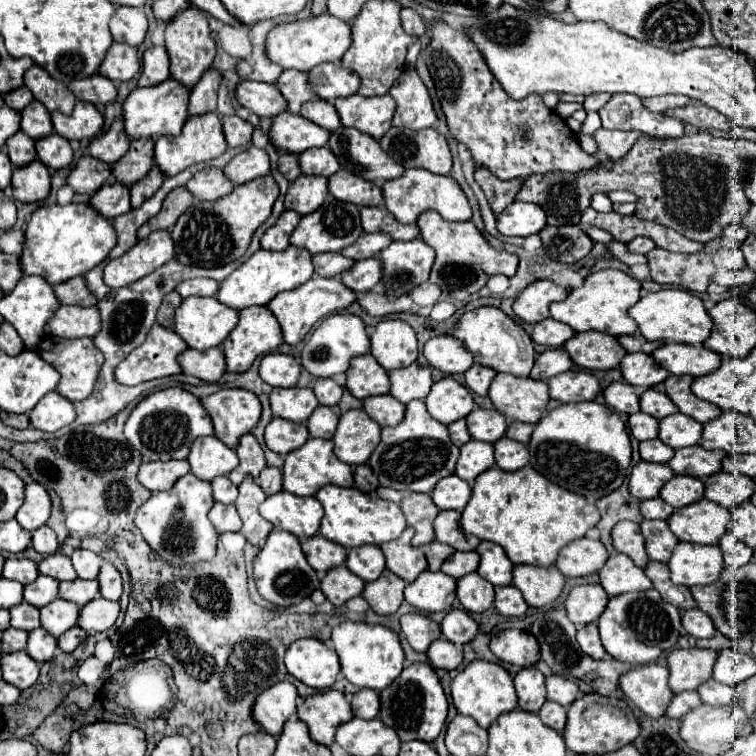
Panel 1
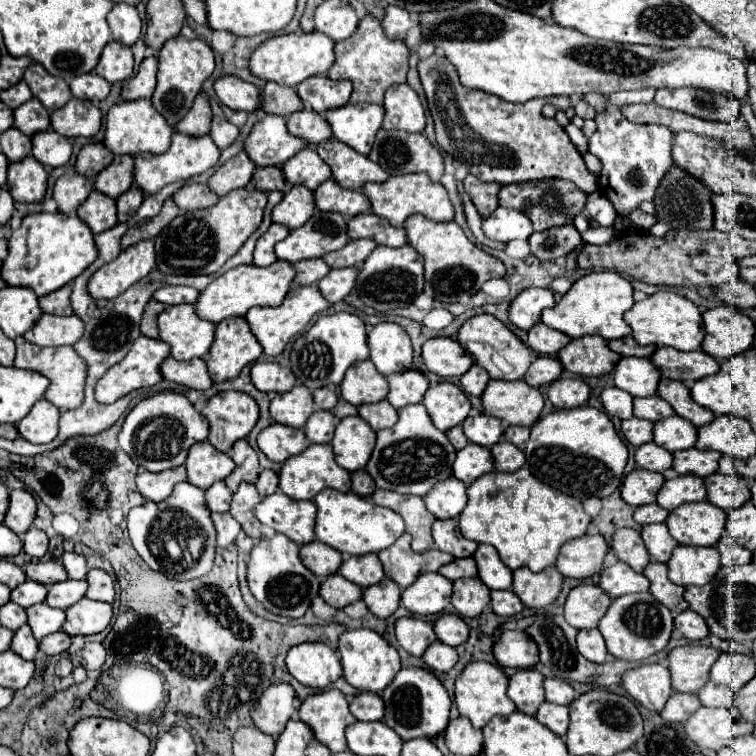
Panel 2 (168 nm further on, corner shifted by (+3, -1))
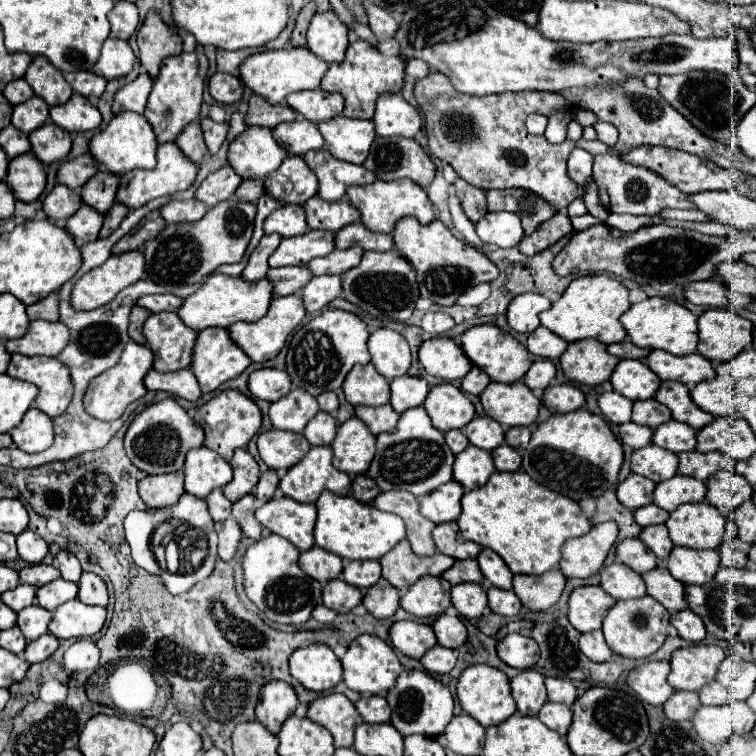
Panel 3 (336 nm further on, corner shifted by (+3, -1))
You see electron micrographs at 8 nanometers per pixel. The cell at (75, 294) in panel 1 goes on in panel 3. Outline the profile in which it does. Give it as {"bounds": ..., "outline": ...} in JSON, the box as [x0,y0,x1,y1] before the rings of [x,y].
{"bounds":[27,294,59,322],"outline":[[[49,294],[47,298],[39,300],[37,304],[31,304],[27,308],[29,320],[47,320],[47,322],[57,322],[59,312],[57,312],[57,294]]]}

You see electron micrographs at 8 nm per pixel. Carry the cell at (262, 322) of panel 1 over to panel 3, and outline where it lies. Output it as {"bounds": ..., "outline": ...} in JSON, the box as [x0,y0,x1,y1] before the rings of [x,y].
{"bounds":[191,328,251,394],"outline":[[[207,328],[197,334],[191,372],[195,374],[203,394],[217,390],[231,378],[237,378],[249,364],[251,360],[233,344],[233,340],[229,340],[227,330]]]}

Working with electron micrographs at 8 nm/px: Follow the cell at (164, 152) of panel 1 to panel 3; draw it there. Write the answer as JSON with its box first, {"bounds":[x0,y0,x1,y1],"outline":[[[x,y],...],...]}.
{"bounds":[117,144,197,208],"outline":[[[163,144],[157,148],[157,166],[153,170],[137,170],[137,172],[127,172],[119,180],[119,190],[117,190],[117,202],[127,206],[127,208],[141,208],[147,202],[161,198],[161,196],[171,196],[175,192],[187,190],[197,176],[197,166],[189,164],[185,156],[181,156],[181,150],[175,144]]]}

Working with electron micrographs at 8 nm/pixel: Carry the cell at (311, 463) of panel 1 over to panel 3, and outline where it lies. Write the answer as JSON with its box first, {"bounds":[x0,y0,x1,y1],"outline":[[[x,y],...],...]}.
{"bounds":[279,446,351,504],"outline":[[[317,446],[279,482],[279,488],[287,498],[297,502],[315,504],[323,490],[329,490],[339,496],[347,496],[351,492],[351,478],[337,470],[331,464],[333,450],[331,446]]]}

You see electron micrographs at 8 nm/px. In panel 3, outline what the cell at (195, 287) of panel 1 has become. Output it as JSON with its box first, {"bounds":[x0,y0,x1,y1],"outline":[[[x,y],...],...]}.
{"bounds":[137,294,183,314],"outline":[[[153,294],[153,296],[141,296],[137,300],[137,306],[155,314],[155,312],[177,312],[181,302],[183,300],[173,294]]]}

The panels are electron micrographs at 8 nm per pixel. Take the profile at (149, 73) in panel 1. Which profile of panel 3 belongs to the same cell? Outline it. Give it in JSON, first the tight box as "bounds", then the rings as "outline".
{"bounds":[113,74,153,114],"outline":[[[139,74],[133,82],[125,84],[115,94],[113,114],[119,114],[119,112],[143,114],[147,98],[149,98],[149,92],[151,92],[151,84],[153,84],[153,80],[149,80],[149,76],[145,76],[145,74]]]}

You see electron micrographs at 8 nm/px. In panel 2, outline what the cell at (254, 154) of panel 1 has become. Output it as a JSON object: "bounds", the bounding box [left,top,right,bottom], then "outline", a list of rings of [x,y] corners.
{"bounds":[207,152,257,196],"outline":[[[239,152],[237,156],[233,156],[231,160],[227,160],[207,182],[207,186],[217,192],[219,196],[229,194],[231,190],[237,188],[245,188],[253,174],[257,170],[257,164],[253,160],[249,160],[247,152]]]}

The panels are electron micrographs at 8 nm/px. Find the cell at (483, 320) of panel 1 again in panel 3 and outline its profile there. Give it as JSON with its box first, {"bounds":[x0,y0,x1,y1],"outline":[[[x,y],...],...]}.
{"bounds":[461,324,531,382],"outline":[[[491,324],[473,326],[467,332],[463,332],[461,348],[467,354],[467,358],[475,366],[485,370],[489,374],[489,378],[495,380],[495,382],[519,382],[527,374],[527,370],[531,366],[527,348],[523,344],[519,344],[511,334],[507,334],[501,328],[491,326]]]}

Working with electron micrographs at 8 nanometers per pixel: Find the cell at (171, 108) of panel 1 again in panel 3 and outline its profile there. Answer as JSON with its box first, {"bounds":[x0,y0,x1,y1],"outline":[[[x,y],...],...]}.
{"bounds":[89,112,157,176],"outline":[[[121,112],[113,116],[109,126],[103,132],[97,132],[89,142],[89,154],[93,156],[95,164],[99,164],[101,170],[107,170],[115,176],[121,176],[135,168],[141,170],[155,168],[157,164],[155,152],[157,152],[157,140],[153,136],[153,130],[149,128],[149,122],[141,114],[133,112]]]}

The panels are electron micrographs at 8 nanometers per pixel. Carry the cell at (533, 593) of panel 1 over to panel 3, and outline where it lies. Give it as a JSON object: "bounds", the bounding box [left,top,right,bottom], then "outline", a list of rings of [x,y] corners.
{"bounds":[513,570,565,610],"outline":[[[549,570],[543,576],[517,574],[513,578],[513,590],[529,610],[547,610],[553,606],[565,588],[565,576],[559,570]]]}

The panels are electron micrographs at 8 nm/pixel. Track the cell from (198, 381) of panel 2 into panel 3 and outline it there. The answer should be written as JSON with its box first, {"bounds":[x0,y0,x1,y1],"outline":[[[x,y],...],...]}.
{"bounds":[143,368,201,402],"outline":[[[185,368],[181,372],[167,372],[167,374],[149,370],[143,384],[147,390],[169,392],[173,396],[179,396],[179,398],[185,398],[191,402],[195,402],[201,396],[201,390],[197,388],[197,380],[193,380],[193,374],[189,372],[189,368]]]}

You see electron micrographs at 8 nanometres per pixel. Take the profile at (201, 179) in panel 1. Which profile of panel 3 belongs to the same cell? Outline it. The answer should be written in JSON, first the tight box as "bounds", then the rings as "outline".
{"bounds":[161,200,207,224],"outline":[[[187,200],[187,202],[169,202],[161,208],[161,216],[167,224],[177,224],[177,222],[197,222],[203,218],[207,212],[207,206],[201,204],[199,200]]]}

